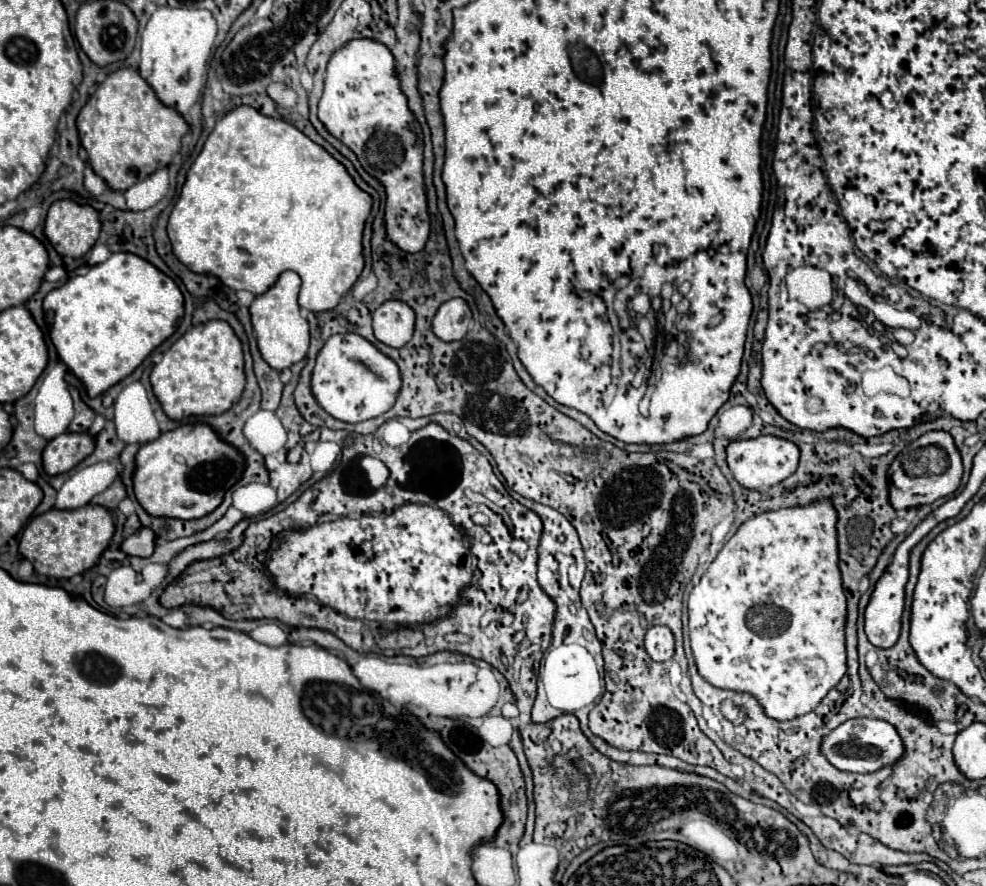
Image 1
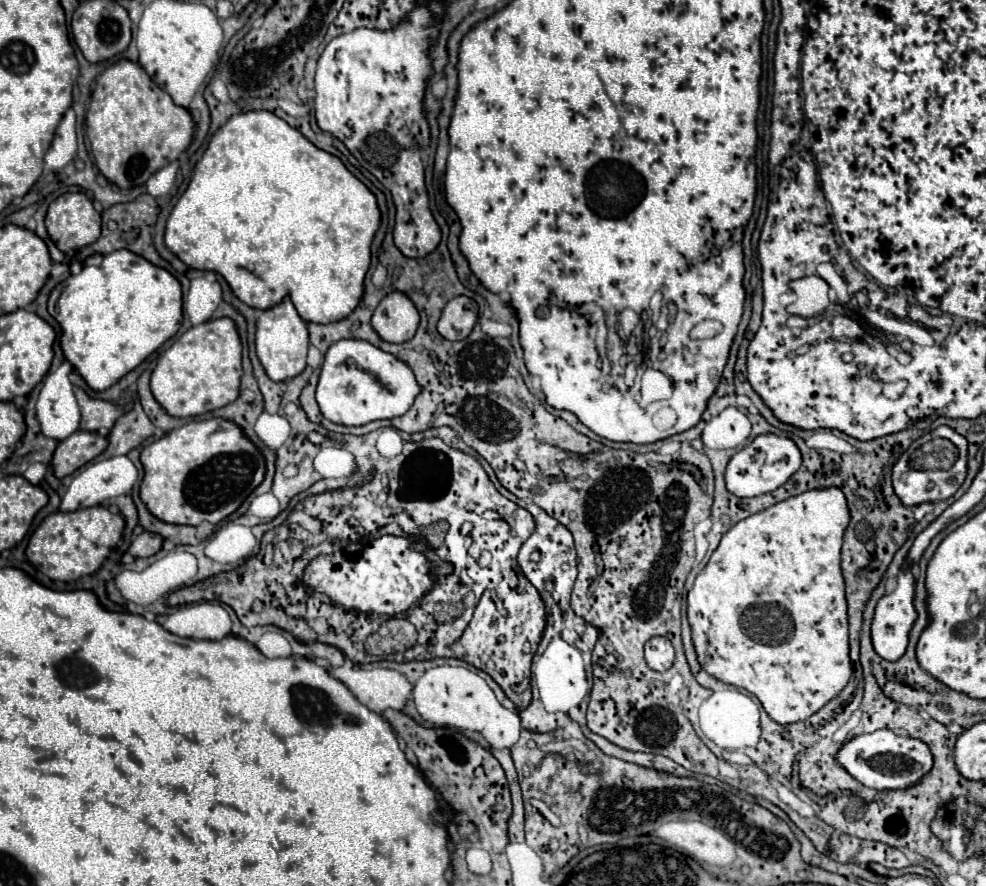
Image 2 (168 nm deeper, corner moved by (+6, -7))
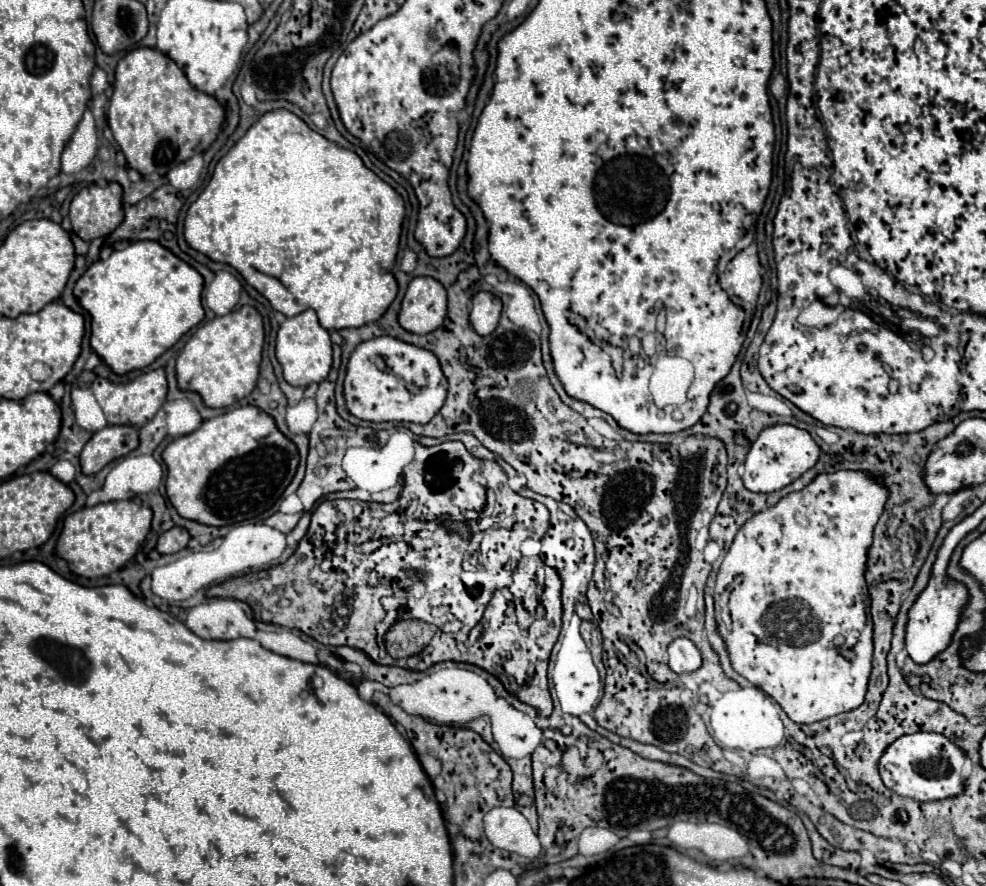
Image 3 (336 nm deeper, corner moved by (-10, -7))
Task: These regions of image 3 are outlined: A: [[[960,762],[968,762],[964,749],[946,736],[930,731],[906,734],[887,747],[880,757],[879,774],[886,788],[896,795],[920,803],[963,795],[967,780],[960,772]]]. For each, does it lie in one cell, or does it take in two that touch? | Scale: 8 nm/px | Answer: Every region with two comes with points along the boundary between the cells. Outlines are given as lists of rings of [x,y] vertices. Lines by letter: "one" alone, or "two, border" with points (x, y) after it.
A: one

